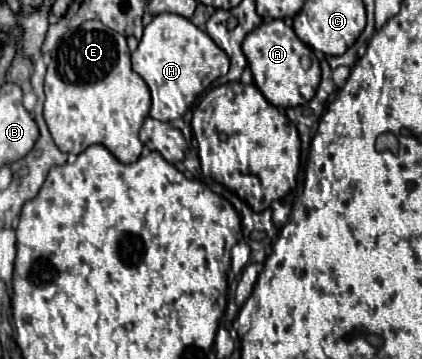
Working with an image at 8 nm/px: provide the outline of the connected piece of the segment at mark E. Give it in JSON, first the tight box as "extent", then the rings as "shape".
{"extent":[43,20,151,162],"shape":[[[99,20],[83,22],[79,28],[73,28],[63,34],[57,48],[51,52],[51,62],[47,66],[47,76],[44,80],[45,104],[43,114],[49,126],[49,132],[57,144],[57,148],[65,154],[81,154],[91,144],[105,146],[117,160],[135,162],[141,154],[144,145],[139,140],[139,128],[143,126],[151,98],[147,100],[149,86],[145,80],[133,72],[129,48],[125,36],[107,28]]]}

